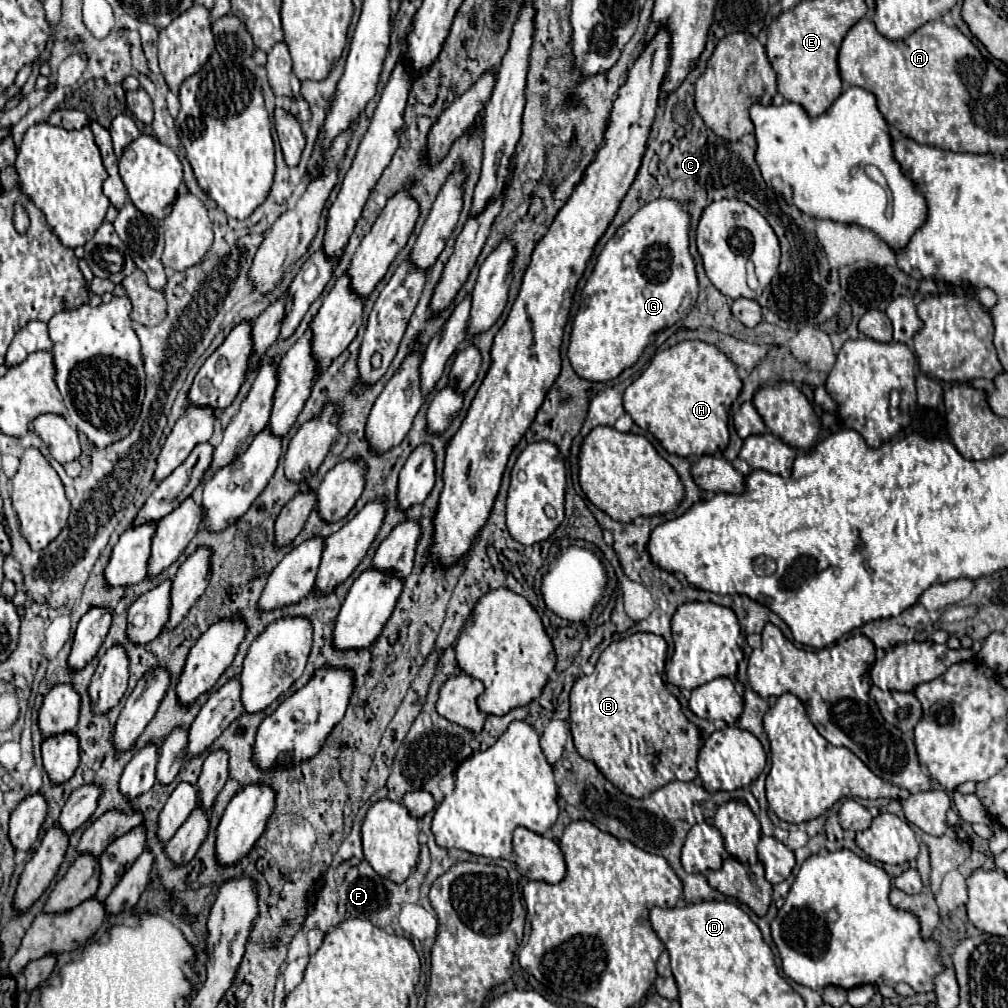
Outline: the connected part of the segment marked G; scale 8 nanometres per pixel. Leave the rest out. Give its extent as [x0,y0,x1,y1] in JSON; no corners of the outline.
[569,198,699,382]

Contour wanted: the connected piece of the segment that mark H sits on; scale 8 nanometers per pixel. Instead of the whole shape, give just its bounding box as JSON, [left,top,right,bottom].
[623,340,743,458]

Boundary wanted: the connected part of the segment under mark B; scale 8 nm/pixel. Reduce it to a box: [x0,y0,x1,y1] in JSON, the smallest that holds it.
[568,632,701,798]

